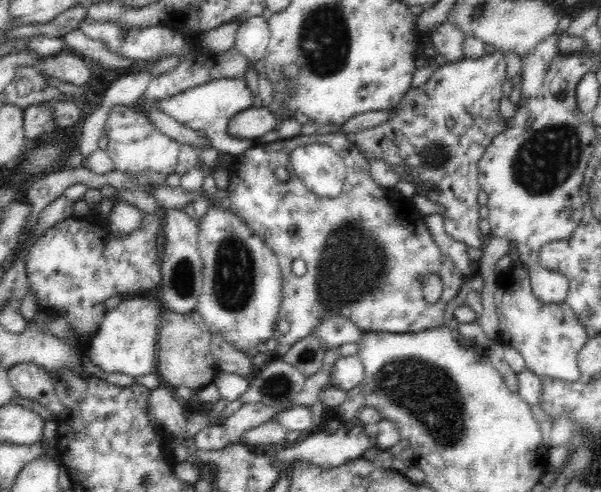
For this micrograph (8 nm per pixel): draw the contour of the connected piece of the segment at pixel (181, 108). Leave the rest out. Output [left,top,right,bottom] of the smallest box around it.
[134,78,257,156]

